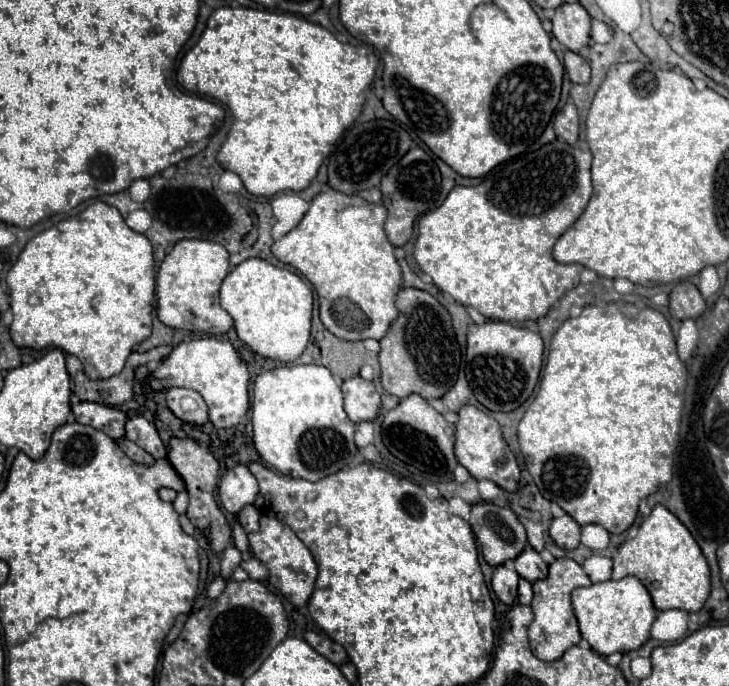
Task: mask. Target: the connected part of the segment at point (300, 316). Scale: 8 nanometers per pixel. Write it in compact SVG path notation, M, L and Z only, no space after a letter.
M248 258L238 264L222 282L222 308L232 316L236 334L256 354L280 362L294 362L310 338L312 290L304 280L286 268L276 268L262 258Z

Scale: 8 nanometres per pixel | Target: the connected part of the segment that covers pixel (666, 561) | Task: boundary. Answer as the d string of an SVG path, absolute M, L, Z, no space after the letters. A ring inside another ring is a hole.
M662 504L652 508L650 516L644 518L638 534L620 546L612 560L612 578L620 580L626 576L636 576L642 580L658 610L680 608L686 612L698 612L711 591L710 568L702 556L700 546L692 538L690 530ZM654 582L658 588L654 588Z

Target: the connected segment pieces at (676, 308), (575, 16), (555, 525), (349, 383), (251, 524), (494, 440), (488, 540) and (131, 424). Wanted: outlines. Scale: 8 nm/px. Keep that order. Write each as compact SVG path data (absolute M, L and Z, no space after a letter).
M678 282L670 292L670 314L676 320L698 318L706 308L706 300L692 282Z
M562 4L554 14L554 36L568 50L580 52L590 42L590 16L582 4Z
M564 514L562 518L554 518L550 524L550 536L560 548L576 548L580 544L580 524Z
M354 376L342 384L344 392L344 410L352 422L374 420L380 410L380 394L374 384Z
M246 506L240 514L238 514L240 526L246 530L246 534L250 532L258 532L258 520L260 520L260 510L256 506Z
M464 406L458 412L458 416L460 416L460 420L456 424L456 458L458 458L458 462L476 480L486 478L486 480L496 482L500 488L514 492L518 486L518 480L520 480L520 468L518 468L516 458L508 446L506 446L506 460L504 460L504 444L506 442L502 438L498 422L490 414L478 410L476 406Z
M478 502L472 506L468 522L490 566L514 560L526 546L526 530L510 508Z
M134 416L126 422L126 434L128 440L136 442L140 448L144 448L148 454L152 454L156 460L166 458L166 448L156 432L156 428L142 416Z

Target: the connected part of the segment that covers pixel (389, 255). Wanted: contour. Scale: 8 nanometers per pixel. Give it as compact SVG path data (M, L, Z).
M328 190L310 202L308 212L298 226L272 244L272 254L280 262L298 268L316 288L320 300L320 320L326 330L342 340L380 340L398 316L394 300L402 288L402 270L394 258L394 246L384 234L386 214L388 212L382 204L370 204L360 196L346 196L342 192Z

